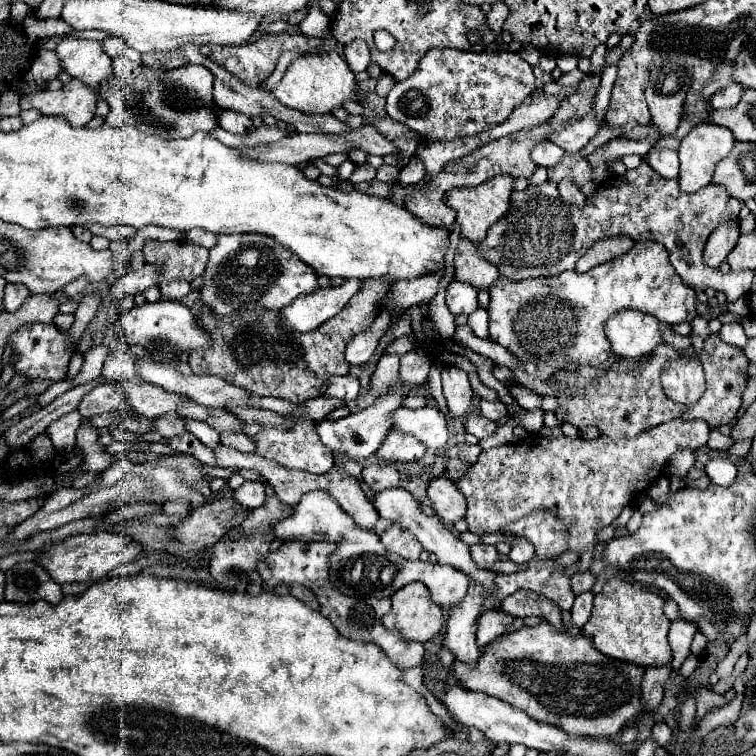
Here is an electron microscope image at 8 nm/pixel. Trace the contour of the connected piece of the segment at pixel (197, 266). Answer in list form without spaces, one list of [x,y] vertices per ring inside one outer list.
[[[150,240],[144,244],[142,254],[148,264],[162,268],[164,280],[186,280],[202,276],[206,270],[208,250],[204,246],[196,246],[188,240],[180,242],[158,242]]]

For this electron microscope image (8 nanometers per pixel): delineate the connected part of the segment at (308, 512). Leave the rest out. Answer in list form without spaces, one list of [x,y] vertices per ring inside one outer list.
[[[312,490],[304,494],[302,502],[294,506],[290,518],[284,518],[274,526],[274,534],[280,540],[326,540],[336,546],[334,554],[330,556],[330,582],[348,596],[378,596],[388,598],[402,586],[410,582],[422,582],[430,590],[430,600],[438,602],[440,606],[452,606],[466,596],[468,590],[468,576],[462,570],[452,566],[430,564],[422,560],[404,560],[398,554],[390,554],[380,538],[372,530],[362,530],[354,526],[354,520],[344,514],[344,510],[334,502],[330,492],[326,490]]]

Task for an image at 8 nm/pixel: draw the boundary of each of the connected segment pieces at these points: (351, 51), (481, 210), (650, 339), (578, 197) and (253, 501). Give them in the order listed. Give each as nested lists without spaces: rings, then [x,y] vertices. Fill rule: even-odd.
[[[352,40],[350,44],[344,46],[344,60],[350,66],[354,74],[364,72],[370,64],[370,52],[364,40]]]
[[[500,174],[500,176],[494,176],[474,188],[454,188],[454,190],[448,190],[444,194],[444,200],[446,204],[456,212],[456,222],[460,226],[460,236],[462,238],[468,238],[472,240],[474,244],[478,244],[488,228],[498,220],[502,218],[502,214],[508,210],[508,200],[510,200],[510,194],[512,194],[512,176],[508,174]]]
[[[636,310],[618,312],[605,323],[604,331],[615,355],[626,358],[646,356],[664,342],[658,320]]]
[[[562,180],[562,182],[558,184],[558,190],[560,190],[560,196],[562,196],[566,202],[576,204],[576,206],[584,206],[586,198],[584,198],[584,194],[580,192],[580,188],[574,186],[574,182],[570,182],[570,180]]]
[[[244,482],[236,492],[234,498],[248,508],[260,508],[266,502],[264,484],[262,482]]]

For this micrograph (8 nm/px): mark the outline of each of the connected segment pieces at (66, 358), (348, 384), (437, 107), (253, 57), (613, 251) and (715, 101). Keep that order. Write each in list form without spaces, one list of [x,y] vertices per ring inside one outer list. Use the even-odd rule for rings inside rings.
[[[26,324],[20,326],[18,332],[14,332],[8,340],[14,344],[14,350],[20,354],[20,360],[14,364],[18,374],[26,374],[30,380],[62,380],[68,372],[70,362],[70,350],[66,342],[66,332],[60,332],[54,324]]]
[[[346,374],[346,376],[330,378],[326,396],[334,396],[334,398],[340,398],[340,400],[348,402],[348,400],[354,400],[358,396],[358,390],[360,390],[358,378],[354,378],[352,374]]]
[[[430,50],[410,78],[394,84],[386,98],[386,114],[426,140],[454,140],[502,124],[532,92],[532,66],[516,52]]]
[[[264,34],[260,36],[260,40],[256,40],[254,44],[246,44],[246,46],[236,46],[236,48],[226,48],[226,46],[208,46],[206,54],[222,64],[228,72],[232,72],[234,76],[238,76],[244,84],[248,86],[258,86],[260,82],[264,82],[276,68],[276,62],[280,58],[280,54],[284,50],[306,50],[306,52],[314,52],[318,46],[322,44],[320,38],[310,38],[310,36],[290,36],[290,34]]]
[[[614,236],[614,238],[604,238],[594,242],[590,250],[576,262],[576,272],[588,272],[590,268],[604,264],[608,260],[614,260],[622,254],[626,254],[634,246],[634,240],[628,236]]]
[[[732,82],[730,86],[726,86],[724,90],[720,90],[720,92],[716,92],[712,96],[712,108],[714,110],[718,110],[718,108],[734,108],[740,102],[742,92],[744,92],[744,88],[740,84]]]

